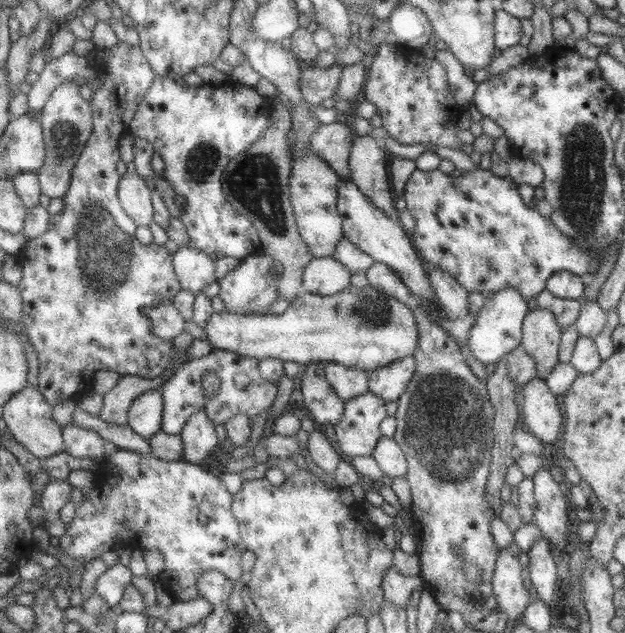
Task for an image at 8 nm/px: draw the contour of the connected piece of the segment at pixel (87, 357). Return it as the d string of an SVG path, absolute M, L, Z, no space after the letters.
M120 42L110 48L110 56L98 62L97 67L102 71L106 71L106 76L103 77L103 86L95 90L95 129L92 138L84 150L77 168L74 170L71 188L66 194L65 200L67 208L60 214L52 216L50 229L41 238L29 239L26 247L18 254L17 259L23 266L23 278L19 288L22 290L25 299L25 316L23 317L22 327L26 335L30 338L33 346L39 355L41 363L41 374L39 375L40 388L48 402L52 406L62 405L64 401L78 400L86 394L95 380L96 371L116 371L122 375L132 375L144 378L162 379L166 374L166 370L170 369L172 362L178 358L176 353L175 341L162 341L156 333L154 333L153 318L149 314L149 310L158 307L160 304L168 300L174 300L175 297L183 290L183 283L177 274L175 266L175 254L173 254L167 246L164 245L143 245L138 239L138 222L127 212L123 201L121 200L121 181L124 174L118 171L120 160L123 159L121 152L122 140L126 135L131 133L131 123L141 109L141 105L145 101L146 94L152 89L157 73L154 66L150 63L149 57L146 55L145 49L139 46L133 46Z

